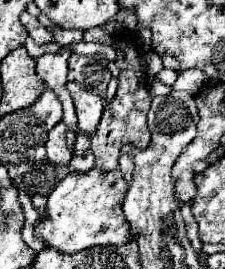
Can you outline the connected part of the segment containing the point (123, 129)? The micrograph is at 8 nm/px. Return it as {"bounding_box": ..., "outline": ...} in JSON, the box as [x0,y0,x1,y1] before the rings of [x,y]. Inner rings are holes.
{"bounding_box":[36,26,150,252],"outline":[[[100,26],[90,28],[84,32],[84,42],[100,42],[110,44],[116,48],[118,58],[116,64],[120,66],[118,76],[118,92],[114,100],[104,108],[102,120],[92,136],[92,152],[96,156],[94,168],[90,172],[70,172],[48,196],[48,218],[36,224],[36,236],[44,238],[46,246],[58,248],[62,252],[80,252],[90,246],[122,246],[134,240],[134,232],[130,222],[124,218],[122,200],[126,198],[128,186],[120,172],[120,148],[132,146],[136,150],[148,148],[150,144],[150,130],[146,126],[146,112],[150,110],[150,92],[144,82],[144,72],[140,64],[140,46],[134,40],[124,40],[118,36],[110,36]]]}

